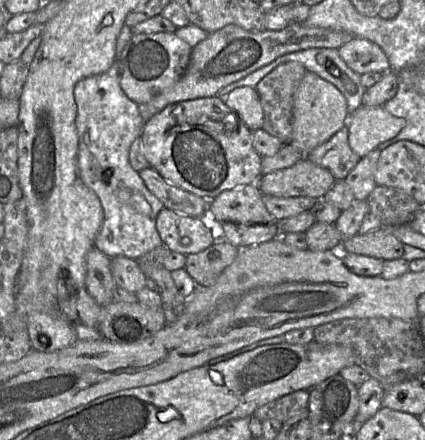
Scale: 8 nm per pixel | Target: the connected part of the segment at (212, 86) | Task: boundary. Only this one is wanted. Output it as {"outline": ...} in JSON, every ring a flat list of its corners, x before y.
{"outline":[[291,22,281,30,248,31,230,24,211,34,192,48,188,67,181,78,148,103,140,105,144,123,166,106,188,100,219,96,222,88,237,82,286,54,310,48,338,49,354,39,346,32,309,27,302,22]]}

